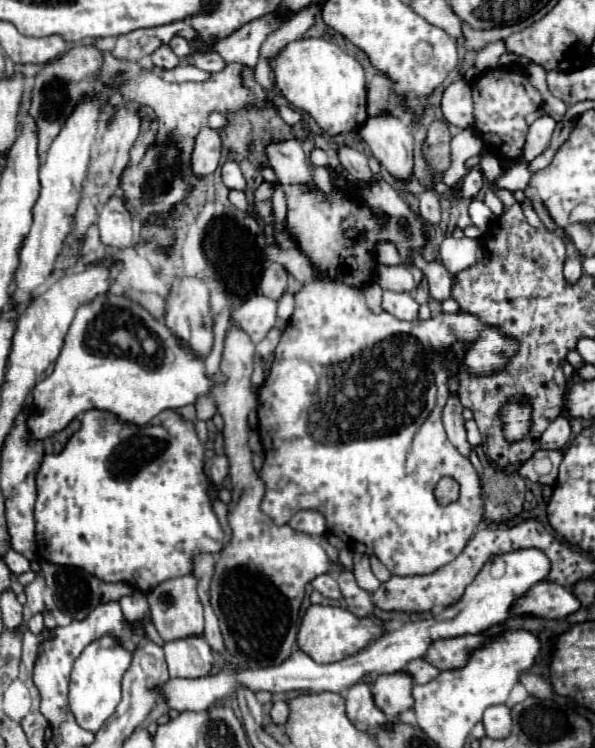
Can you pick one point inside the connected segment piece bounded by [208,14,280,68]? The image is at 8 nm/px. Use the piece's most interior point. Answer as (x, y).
(242, 46)

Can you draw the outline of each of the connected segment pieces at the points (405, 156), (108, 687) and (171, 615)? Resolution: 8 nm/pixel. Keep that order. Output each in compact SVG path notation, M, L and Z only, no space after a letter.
M392 116L368 118L358 134L392 178L410 182L414 174L414 138L402 120Z
M104 636L104 640L96 640L84 648L84 652L74 662L70 676L70 710L76 716L78 726L96 732L112 716L120 702L122 674L128 670L130 662L132 654L124 652L124 648L120 648L110 636Z
M186 574L186 576L170 578L170 580L158 584L148 594L150 616L152 616L152 622L154 622L158 634L162 636L164 642L178 640L178 638L192 636L192 634L202 634L202 630L204 630L204 610L202 610L202 602L198 598L196 588L198 588L198 578L192 576L192 574Z

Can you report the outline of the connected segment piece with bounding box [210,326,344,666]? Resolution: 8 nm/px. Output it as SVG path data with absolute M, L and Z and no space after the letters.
M230 326L224 340L224 354L220 370L228 376L228 380L212 390L212 398L218 406L220 416L224 418L224 450L230 460L230 478L232 478L232 502L228 504L228 524L232 528L230 544L220 552L220 560L216 562L216 576L212 576L210 594L212 594L212 608L220 620L220 630L226 642L226 648L234 660L244 660L250 666L274 666L282 664L294 644L298 634L298 608L304 598L306 584L310 584L320 574L336 572L340 574L344 566L336 560L332 562L326 550L318 544L314 536L300 536L300 532L292 532L288 526L276 526L268 516L262 514L260 502L264 498L264 484L260 476L254 472L252 466L252 452L248 448L248 414L256 408L256 394L250 388L250 378L254 370L254 342L252 338L240 328Z

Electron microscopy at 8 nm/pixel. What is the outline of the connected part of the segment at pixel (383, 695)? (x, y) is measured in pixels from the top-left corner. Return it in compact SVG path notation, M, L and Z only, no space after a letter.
M404 672L378 676L370 690L372 690L376 706L388 718L398 718L402 712L406 712L414 706L414 700L412 700L412 694L410 694L412 678Z

